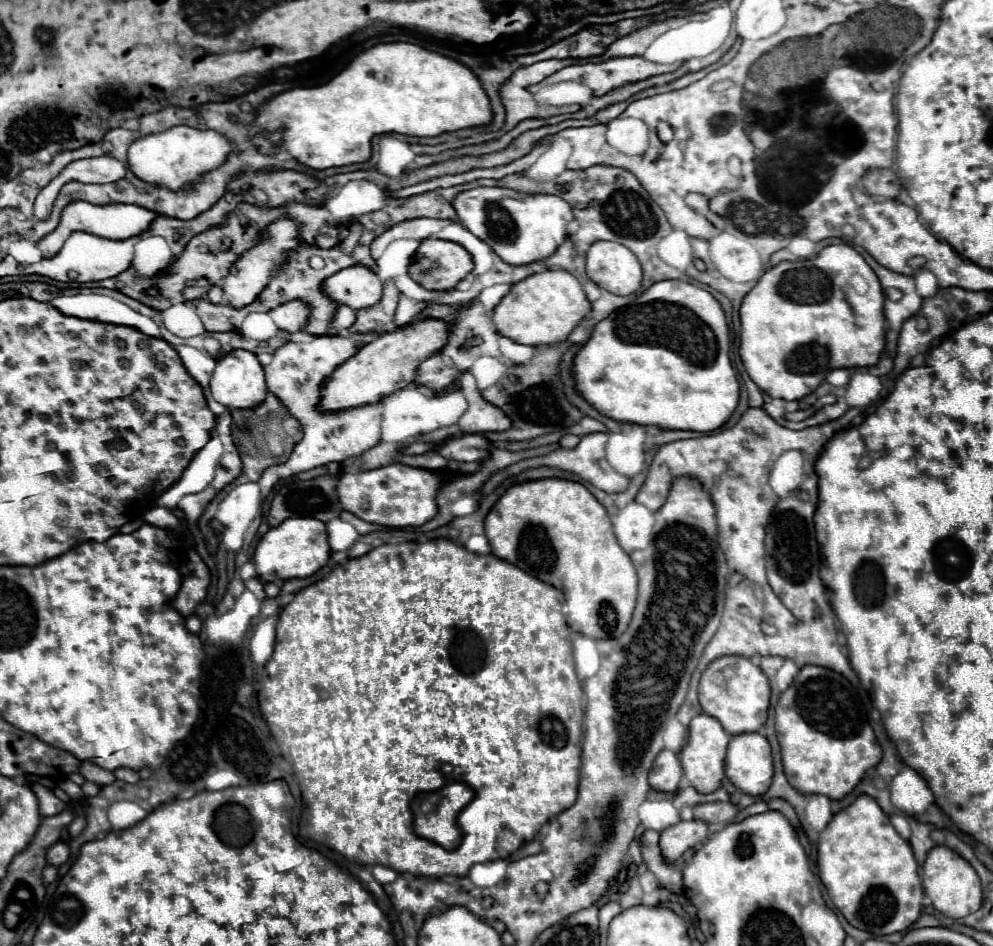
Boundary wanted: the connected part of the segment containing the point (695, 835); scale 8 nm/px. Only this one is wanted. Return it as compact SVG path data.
M689 820L689 822L677 822L661 832L661 852L667 860L677 860L683 856L685 850L693 848L697 842L707 838L707 822L703 820Z

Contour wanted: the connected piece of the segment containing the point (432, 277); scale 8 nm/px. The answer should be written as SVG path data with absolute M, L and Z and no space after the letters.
M427 238L413 254L411 278L427 290L451 290L473 270L469 252L447 240Z

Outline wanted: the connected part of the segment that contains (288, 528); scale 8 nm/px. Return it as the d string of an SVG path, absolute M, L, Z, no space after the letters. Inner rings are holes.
M297 516L281 522L277 528L271 528L255 548L255 570L257 578L263 584L275 580L291 580L291 578L307 578L315 574L327 562L329 542L327 542L327 526L321 520L313 520L311 516Z

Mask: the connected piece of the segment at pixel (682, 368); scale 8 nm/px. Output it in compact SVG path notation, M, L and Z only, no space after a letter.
M663 280L663 282L657 282L651 288L647 288L641 296L635 298L635 316L625 316L625 308L619 308L613 314L609 314L605 320L601 320L595 326L587 344L577 352L573 372L575 372L579 394L587 402L591 402L601 414L621 420L621 422L633 422L633 424L641 424L641 426L659 426L665 430L713 432L731 418L731 414L735 412L737 402L739 402L739 382L737 382L737 376L735 376L735 372L731 368L731 360L729 360L729 326L727 326L725 312L721 308L721 304L713 298L711 292L699 288L691 282L681 282L681 280Z

